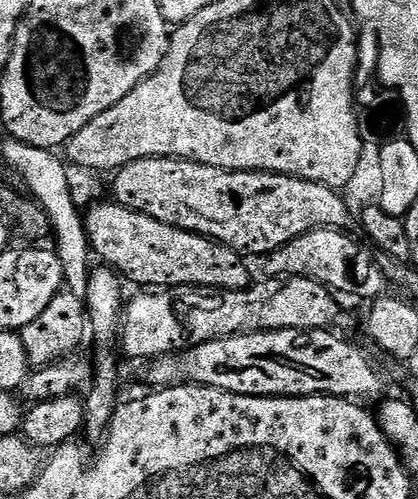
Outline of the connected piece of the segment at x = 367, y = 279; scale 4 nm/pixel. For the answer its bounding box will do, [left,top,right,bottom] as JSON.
[267,228,390,302]

